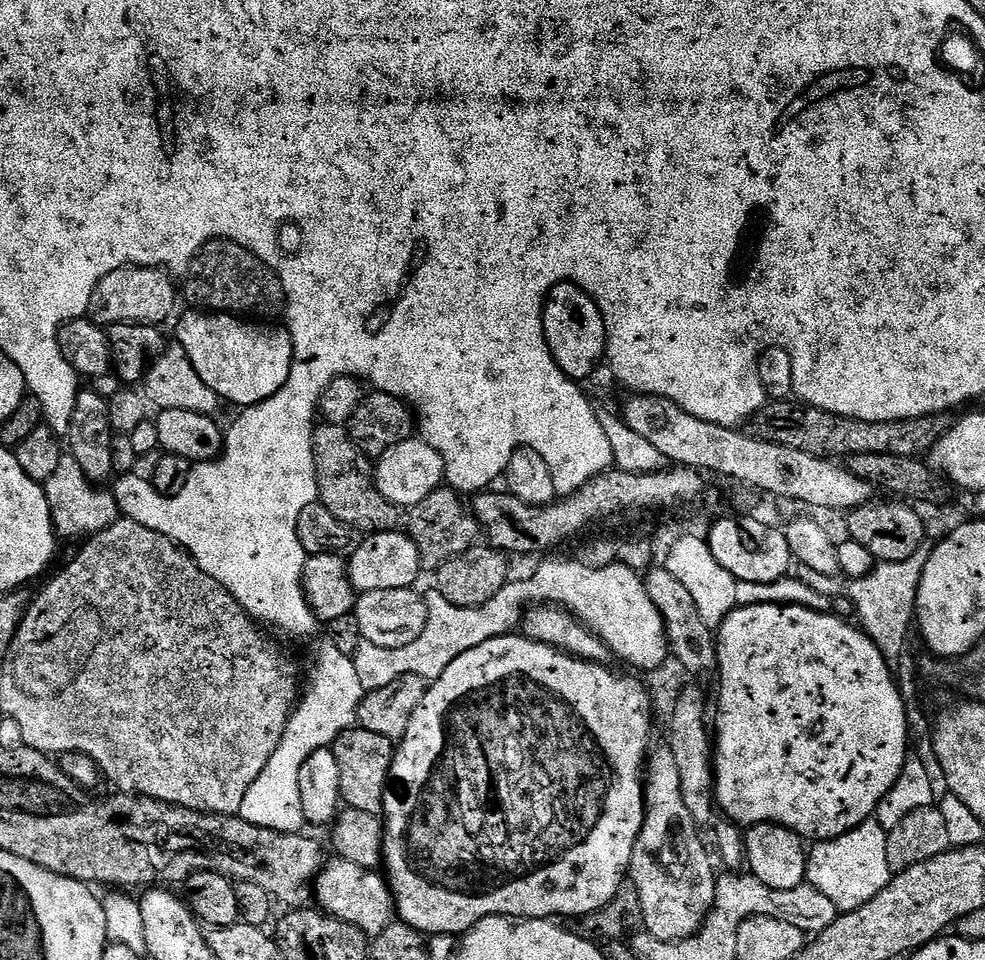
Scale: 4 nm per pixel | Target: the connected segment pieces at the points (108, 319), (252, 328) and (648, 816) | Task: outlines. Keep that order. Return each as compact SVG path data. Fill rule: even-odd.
M129 266L106 274L90 298L88 316L101 326L109 324L163 325L163 320L173 319L172 311L178 300L178 284L164 268L138 268ZM172 316L172 317L171 317Z
M188 310L188 313L177 319L175 339L186 350L190 362L194 362L194 370L198 370L198 378L218 394L221 401L240 404L241 409L251 408L266 398L278 394L282 386L290 378L292 365L292 335L287 327L272 328L268 322L249 322L247 319L231 314L217 314L207 310Z
M661 746L655 752L646 760L644 825L634 846L630 879L638 886L642 901L643 931L662 942L674 942L690 938L704 925L714 906L718 872L712 869L713 857L704 849L701 825L694 822L690 806L686 806L672 749Z

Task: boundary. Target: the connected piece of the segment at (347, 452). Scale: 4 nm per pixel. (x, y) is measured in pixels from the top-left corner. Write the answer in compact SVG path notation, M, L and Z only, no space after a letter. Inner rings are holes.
M320 422L312 429L312 470L318 500L338 518L362 534L394 532L401 527L402 512L376 489L373 461L354 442L342 424Z

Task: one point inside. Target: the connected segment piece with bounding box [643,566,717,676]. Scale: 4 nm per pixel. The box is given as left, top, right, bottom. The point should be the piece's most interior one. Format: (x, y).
(691, 643)

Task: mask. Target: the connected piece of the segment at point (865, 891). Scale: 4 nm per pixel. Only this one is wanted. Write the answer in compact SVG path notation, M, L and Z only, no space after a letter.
M873 818L838 838L813 843L808 854L807 883L822 890L841 913L858 910L881 892L894 875L890 862L886 862L888 834L889 831Z

